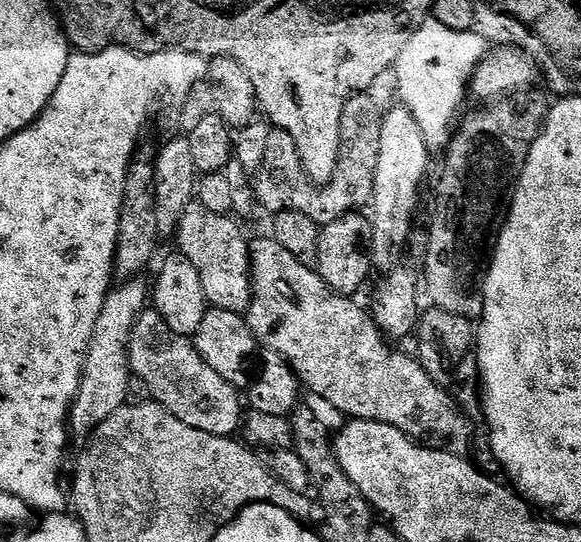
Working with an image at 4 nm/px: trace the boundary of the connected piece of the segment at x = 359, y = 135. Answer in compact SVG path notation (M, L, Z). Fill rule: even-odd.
M367 92L355 94L345 104L345 112L341 116L341 148L337 168L331 179L320 186L312 182L305 172L297 144L293 144L293 136L284 130L272 128L265 147L265 160L261 160L261 168L253 175L258 205L271 210L272 215L286 210L305 212L305 216L318 222L320 227L346 214L362 211L363 205L366 202L368 205L374 199L377 160L381 156L384 111L379 110L371 96Z

